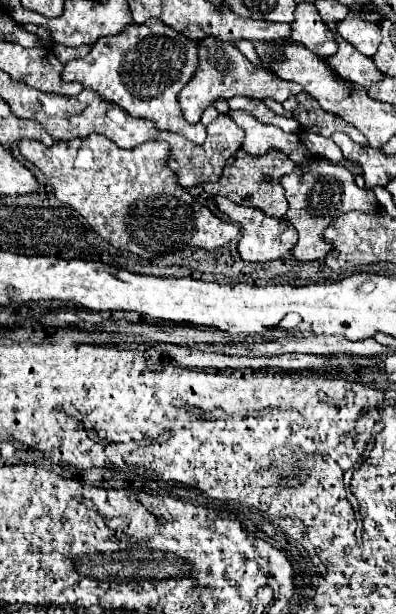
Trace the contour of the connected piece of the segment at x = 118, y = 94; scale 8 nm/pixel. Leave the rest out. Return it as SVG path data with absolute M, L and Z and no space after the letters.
M149 20L141 26L131 22L129 30L99 38L85 58L67 62L61 78L65 82L81 82L85 88L99 92L103 100L119 104L131 116L153 120L161 130L177 132L195 144L203 144L205 126L201 122L185 122L177 102L177 94L197 72L197 58L197 42L185 38L185 34L177 34L177 30L169 30L161 20Z

